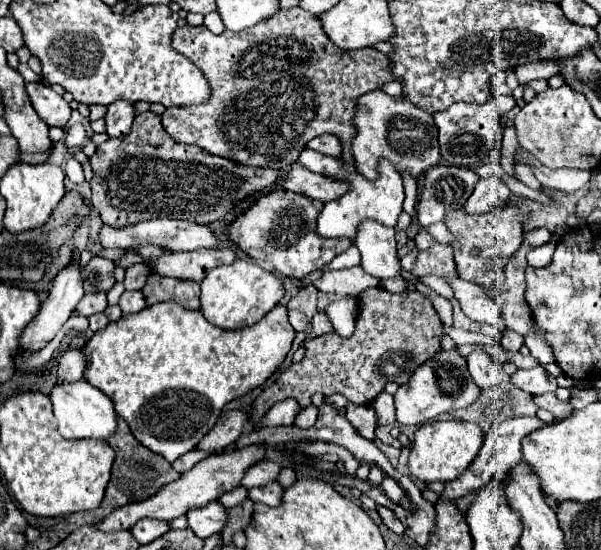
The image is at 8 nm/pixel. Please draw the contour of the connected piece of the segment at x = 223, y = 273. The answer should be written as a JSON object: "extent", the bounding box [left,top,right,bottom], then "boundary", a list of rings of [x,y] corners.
{"extent":[201,259,285,329],"boundary":[[[237,259],[231,265],[219,265],[201,281],[201,311],[205,319],[221,329],[241,329],[257,323],[269,309],[279,305],[285,289],[281,279],[259,267],[255,261]]]}

